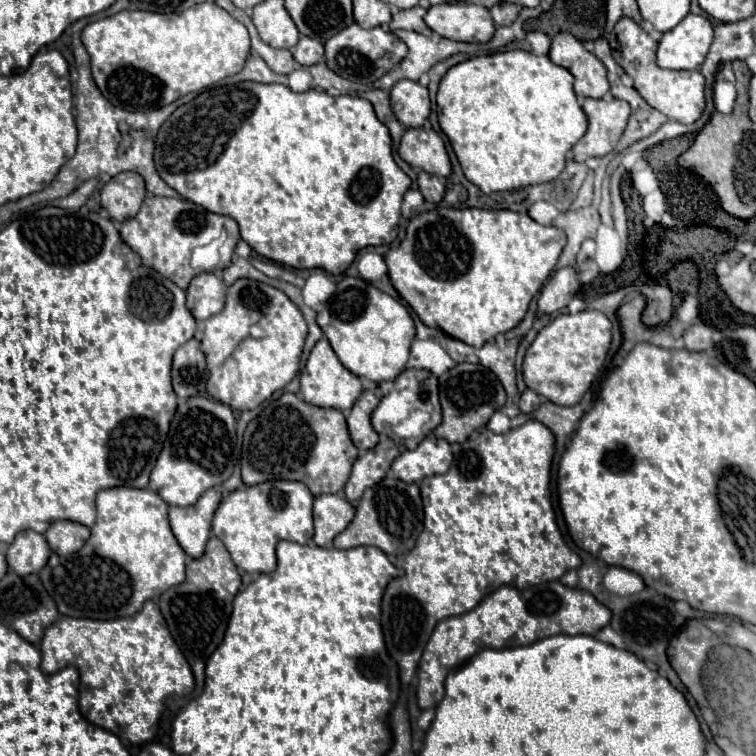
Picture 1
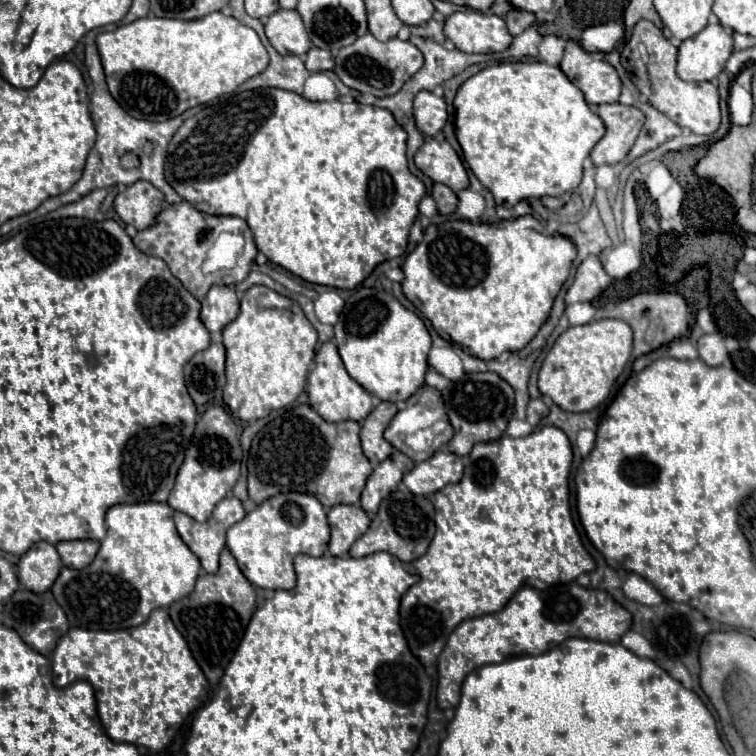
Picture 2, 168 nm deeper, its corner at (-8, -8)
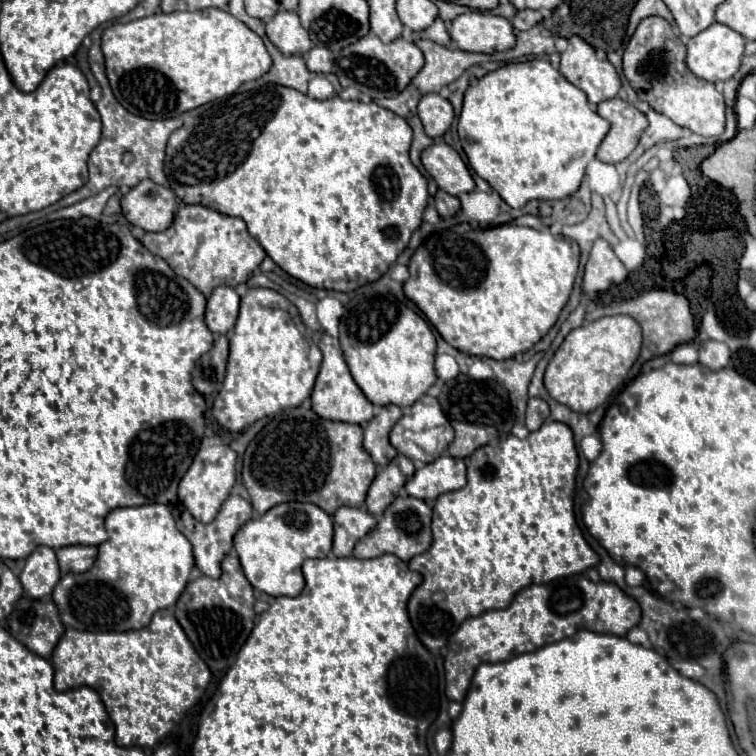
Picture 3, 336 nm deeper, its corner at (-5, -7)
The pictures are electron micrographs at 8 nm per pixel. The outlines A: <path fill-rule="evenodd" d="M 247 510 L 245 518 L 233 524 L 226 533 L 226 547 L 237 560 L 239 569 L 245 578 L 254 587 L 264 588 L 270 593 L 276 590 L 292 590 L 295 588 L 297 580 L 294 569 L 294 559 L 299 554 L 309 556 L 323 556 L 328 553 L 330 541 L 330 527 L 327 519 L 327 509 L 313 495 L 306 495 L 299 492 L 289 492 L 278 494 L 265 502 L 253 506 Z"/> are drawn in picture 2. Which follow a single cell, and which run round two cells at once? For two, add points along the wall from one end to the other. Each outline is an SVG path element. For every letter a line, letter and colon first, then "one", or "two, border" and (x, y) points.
A: one

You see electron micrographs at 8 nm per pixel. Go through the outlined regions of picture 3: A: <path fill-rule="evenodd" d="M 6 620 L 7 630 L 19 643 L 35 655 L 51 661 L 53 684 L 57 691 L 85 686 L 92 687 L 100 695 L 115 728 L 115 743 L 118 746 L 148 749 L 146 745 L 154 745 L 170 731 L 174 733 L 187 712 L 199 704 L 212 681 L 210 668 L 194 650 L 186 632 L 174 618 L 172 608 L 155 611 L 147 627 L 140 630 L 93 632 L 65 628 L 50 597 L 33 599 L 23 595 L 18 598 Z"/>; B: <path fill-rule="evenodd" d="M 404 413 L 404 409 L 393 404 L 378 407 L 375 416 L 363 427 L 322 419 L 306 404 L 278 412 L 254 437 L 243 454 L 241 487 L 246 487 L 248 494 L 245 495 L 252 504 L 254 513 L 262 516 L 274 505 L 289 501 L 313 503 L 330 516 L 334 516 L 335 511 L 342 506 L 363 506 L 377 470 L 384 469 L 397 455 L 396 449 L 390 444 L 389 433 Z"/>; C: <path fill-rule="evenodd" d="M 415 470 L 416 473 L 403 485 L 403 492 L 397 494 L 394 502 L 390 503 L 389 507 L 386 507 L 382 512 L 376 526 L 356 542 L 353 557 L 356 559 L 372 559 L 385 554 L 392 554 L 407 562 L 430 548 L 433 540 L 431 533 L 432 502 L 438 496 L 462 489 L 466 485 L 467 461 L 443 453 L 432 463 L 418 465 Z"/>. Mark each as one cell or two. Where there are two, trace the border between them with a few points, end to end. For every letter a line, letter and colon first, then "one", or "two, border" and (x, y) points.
A: two, border (65, 628), (52, 649), (48, 657), (49, 659)
B: two, border (364, 427), (362, 429), (362, 446), (377, 469)
C: two, border (402, 492), (421, 498), (431, 505)

